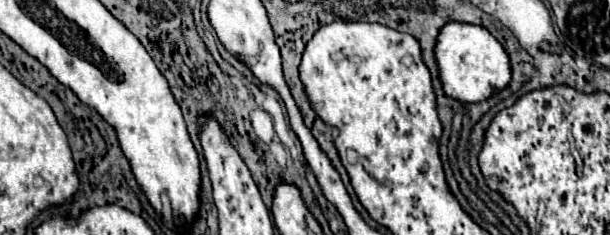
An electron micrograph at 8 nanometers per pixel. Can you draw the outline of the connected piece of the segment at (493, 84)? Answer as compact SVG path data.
M458 21L446 23L438 33L434 55L444 93L462 103L484 101L510 83L510 61L506 51L482 25Z

